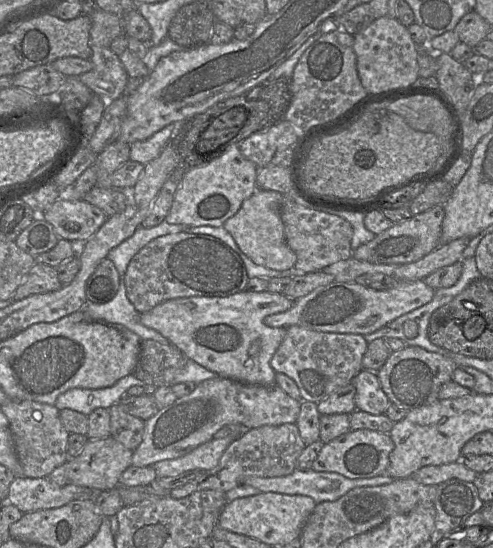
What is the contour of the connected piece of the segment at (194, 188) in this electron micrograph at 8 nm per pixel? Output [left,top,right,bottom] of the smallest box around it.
[165,144,259,227]

